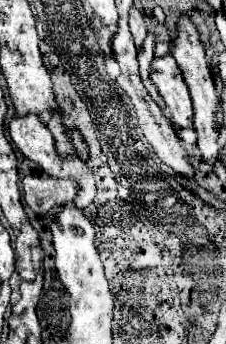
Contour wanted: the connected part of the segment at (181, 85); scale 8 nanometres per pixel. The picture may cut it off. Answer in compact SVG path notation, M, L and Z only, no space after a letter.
M170 54L154 58L150 66L150 78L166 102L174 126L192 128L192 102L176 60Z

